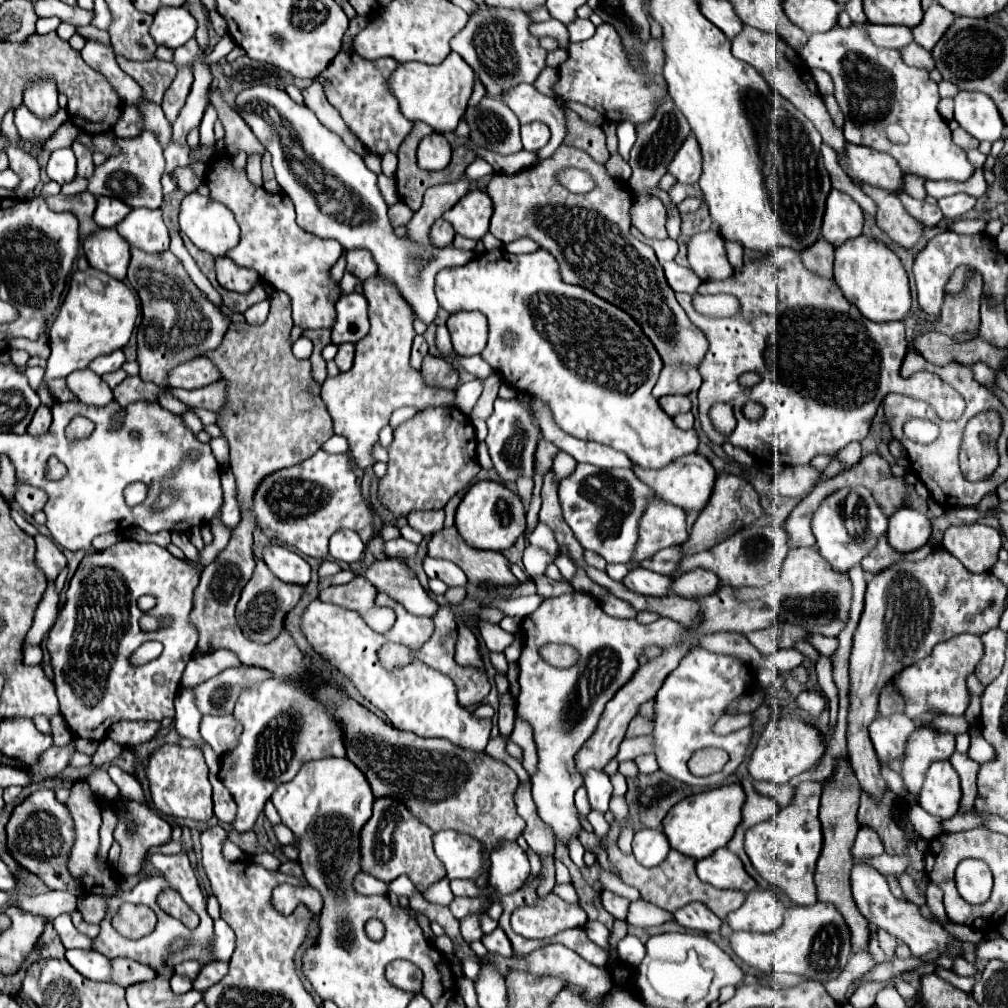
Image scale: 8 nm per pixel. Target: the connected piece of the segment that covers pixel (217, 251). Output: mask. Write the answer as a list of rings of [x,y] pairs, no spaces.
[[[188,193],[182,199],[180,215],[178,215],[178,225],[180,225],[180,231],[184,235],[188,235],[190,241],[198,249],[208,251],[208,253],[212,253],[216,257],[226,255],[240,241],[240,229],[238,229],[238,223],[234,219],[232,211],[228,207],[224,207],[222,203],[210,199],[210,197],[202,197],[200,193]]]

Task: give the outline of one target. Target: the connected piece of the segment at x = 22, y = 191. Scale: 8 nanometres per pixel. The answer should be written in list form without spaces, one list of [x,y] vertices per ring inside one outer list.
[[[16,145],[8,147],[8,159],[10,159],[10,169],[20,175],[20,185],[16,187],[16,197],[18,199],[32,199],[34,197],[34,187],[40,181],[40,167],[34,157],[28,153],[20,151]]]

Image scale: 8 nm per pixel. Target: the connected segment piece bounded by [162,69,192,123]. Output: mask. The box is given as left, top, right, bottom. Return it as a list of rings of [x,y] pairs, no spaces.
[[[180,69],[176,73],[172,85],[168,87],[164,101],[162,101],[162,109],[164,109],[170,123],[176,121],[188,93],[190,93],[190,87],[192,87],[192,69]]]

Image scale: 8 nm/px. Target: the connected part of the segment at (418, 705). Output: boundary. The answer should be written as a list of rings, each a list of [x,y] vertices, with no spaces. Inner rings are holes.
[[[384,593],[376,595],[376,605],[392,607],[396,611],[396,623],[386,635],[374,633],[356,611],[332,603],[322,603],[320,599],[314,599],[304,609],[300,627],[312,649],[330,667],[338,669],[346,679],[350,679],[352,685],[372,705],[376,705],[396,729],[406,729],[420,737],[444,737],[458,747],[470,751],[484,751],[490,737],[492,719],[478,719],[472,711],[462,707],[456,697],[456,685],[450,677],[438,673],[436,669],[430,669],[426,663],[418,659],[394,671],[386,671],[378,661],[376,651],[382,647],[382,643],[388,641],[404,643],[410,649],[420,649],[432,637],[434,621],[428,617],[416,617],[408,613],[402,605],[398,605],[398,601],[386,597]]]

